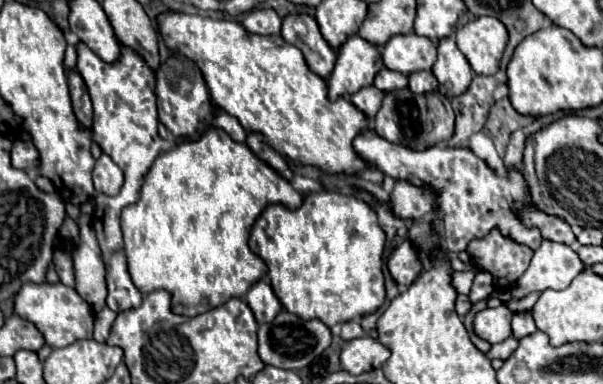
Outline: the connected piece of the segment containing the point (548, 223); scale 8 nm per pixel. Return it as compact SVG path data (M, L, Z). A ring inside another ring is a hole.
M534 212L530 218L528 218L528 224L536 224L540 230L542 230L542 237L544 239L562 242L562 244L568 244L572 248L576 248L576 236L572 232L572 228L568 224L564 224L564 220L560 218L554 218L554 216L546 216L542 212Z

